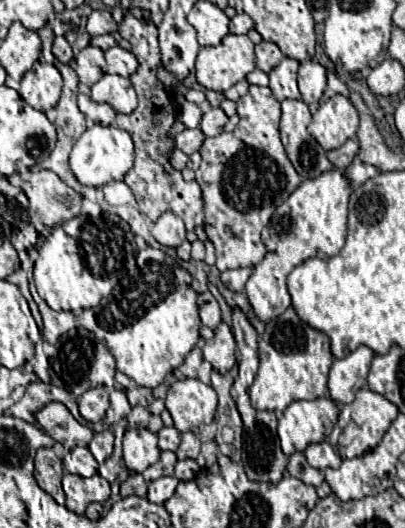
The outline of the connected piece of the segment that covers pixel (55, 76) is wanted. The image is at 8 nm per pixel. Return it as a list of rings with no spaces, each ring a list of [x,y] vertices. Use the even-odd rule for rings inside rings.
[[[36,62],[20,82],[20,96],[36,110],[56,106],[62,90],[62,76],[54,64]]]

